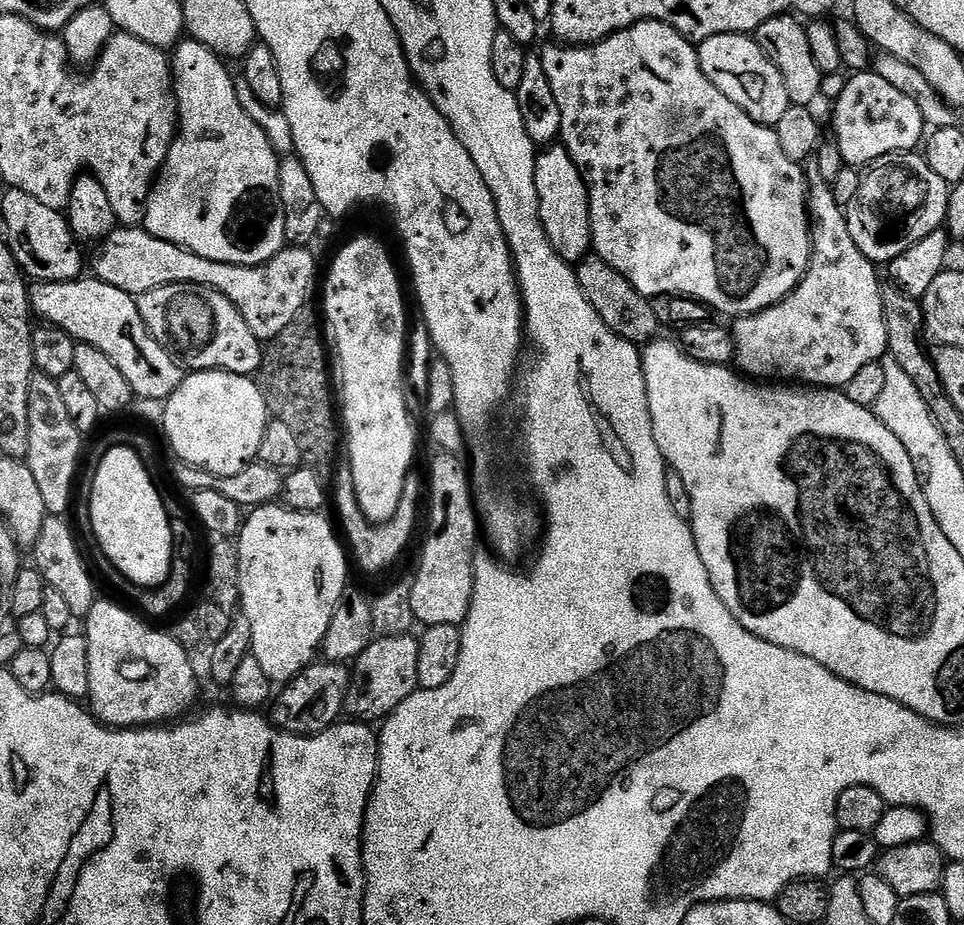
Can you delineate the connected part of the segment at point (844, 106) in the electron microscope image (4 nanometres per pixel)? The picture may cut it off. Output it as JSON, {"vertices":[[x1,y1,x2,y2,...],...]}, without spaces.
{"vertices":[[875,70,849,75,846,90,831,108,834,143,842,152,845,165,854,168,863,169,891,152,917,151,926,136,922,110]]}

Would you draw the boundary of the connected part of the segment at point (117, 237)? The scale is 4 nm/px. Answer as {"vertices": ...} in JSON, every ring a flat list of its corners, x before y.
{"vertices":[[117,226,105,240,95,249,96,257,91,257,90,268,93,268,95,279,106,282,110,286,118,286,126,294,139,298,150,290,158,290,171,284,197,284,203,288,218,290,220,296,225,296,234,304,236,312,242,314,246,326,250,326,252,334,261,342,267,342,282,334,290,322,294,322,294,314,309,303,308,295,312,292,312,283,316,280,316,260,304,246,286,246,274,258,265,264,242,266,230,262,214,262,210,258,202,258,182,246,174,246,162,238,154,238,143,226]]}

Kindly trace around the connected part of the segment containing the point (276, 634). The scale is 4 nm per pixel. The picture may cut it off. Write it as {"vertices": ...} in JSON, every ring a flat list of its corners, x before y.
{"vertices":[[276,502,261,504,259,508,251,509,251,511,243,517,240,531,234,540,236,549,238,550,238,562,240,563,239,607,242,609,243,616,250,622,250,634,252,635,250,655,258,658,258,663,262,665,262,670,265,672,266,678,270,678,273,685,276,686,287,684,288,681,293,680,303,668,308,667,309,664,317,659,318,653,321,651,324,643,326,629,330,626,330,618,334,618,334,610,342,598,344,589,349,587,350,584,350,580,348,580,348,564,350,568,350,560,346,555,345,545,342,543,337,529,334,527,333,521,331,519,329,520,330,521,320,512,295,512,293,508,285,508]]}

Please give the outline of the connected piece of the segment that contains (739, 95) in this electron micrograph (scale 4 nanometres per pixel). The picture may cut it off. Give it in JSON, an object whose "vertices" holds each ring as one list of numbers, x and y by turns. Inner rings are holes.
{"vertices":[[735,32,711,36,699,41,698,51,706,78,710,78,710,82,714,82,714,86,718,86,718,90,722,90,722,94,726,94,730,102,734,102,734,106,754,118,754,122,774,126,778,118,786,114,789,106,786,82,782,82,778,66,774,66,774,62,766,58,751,35]]}

